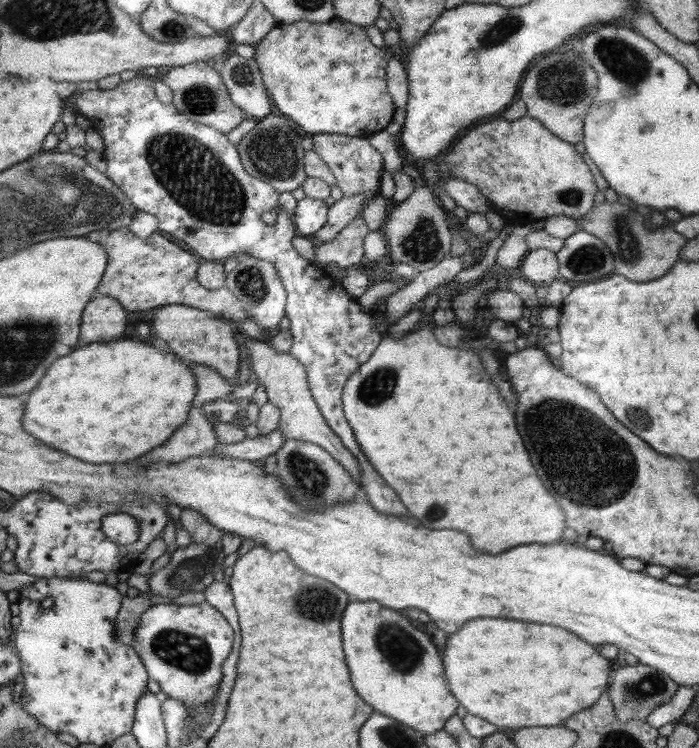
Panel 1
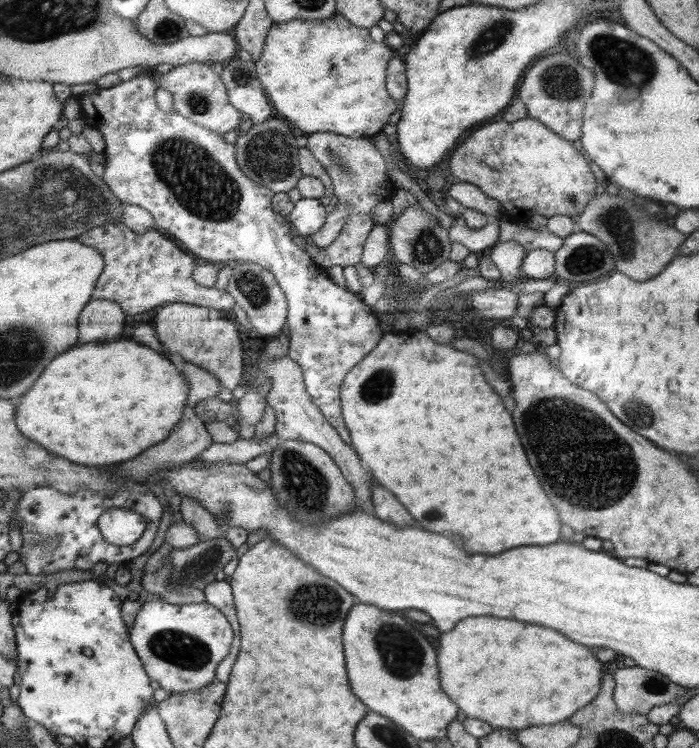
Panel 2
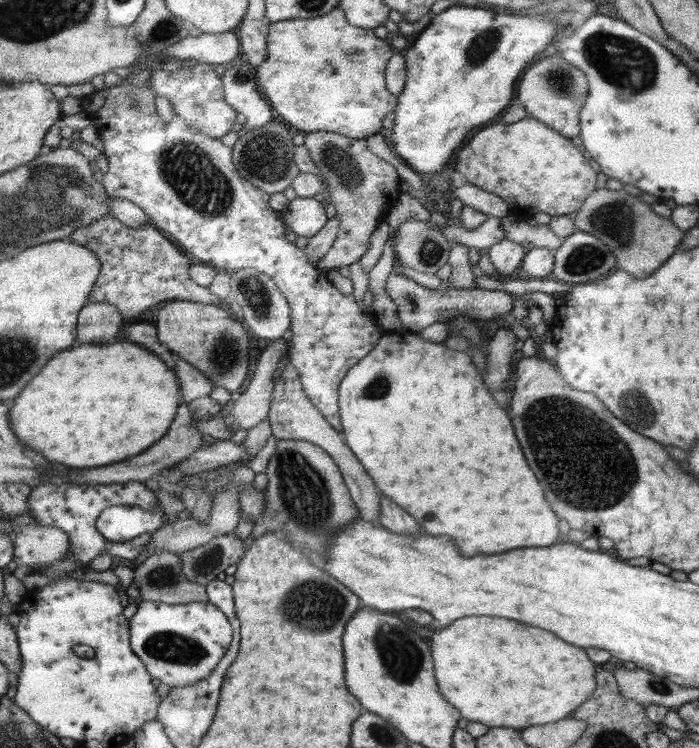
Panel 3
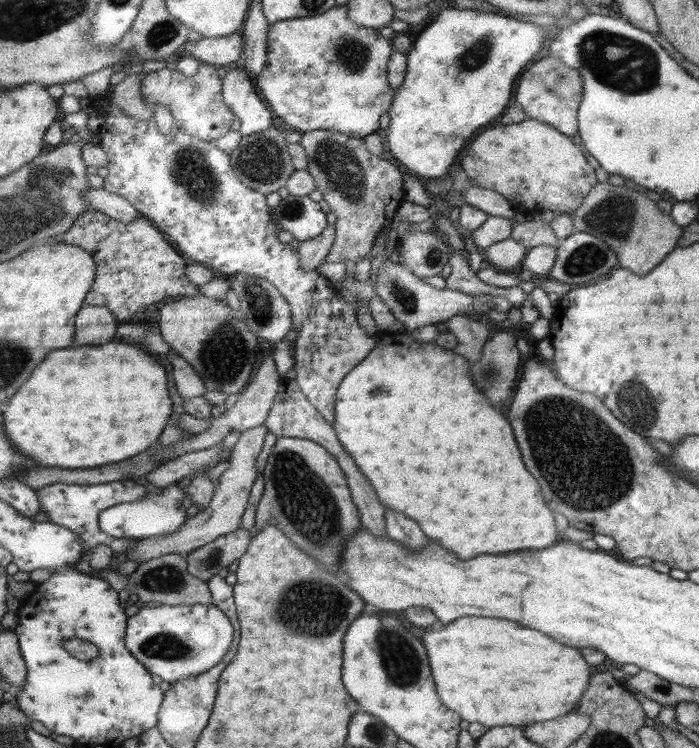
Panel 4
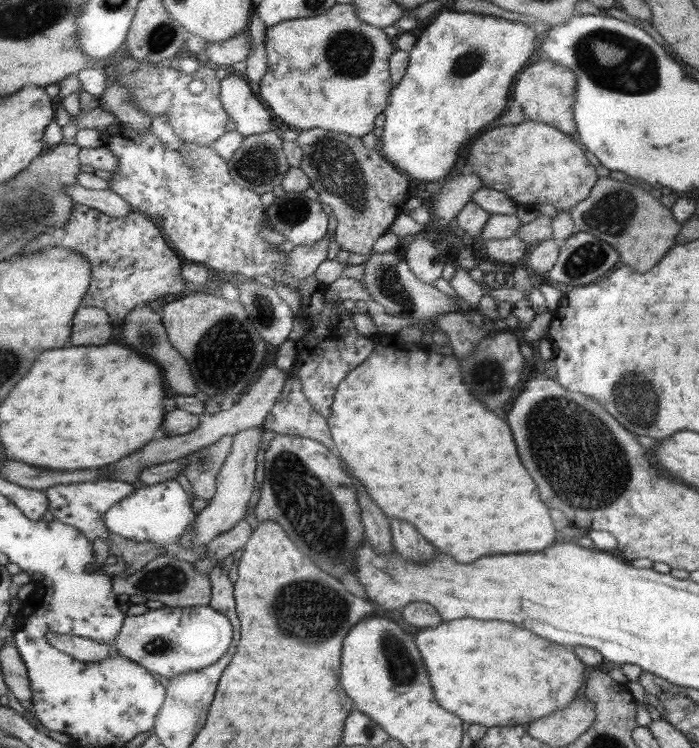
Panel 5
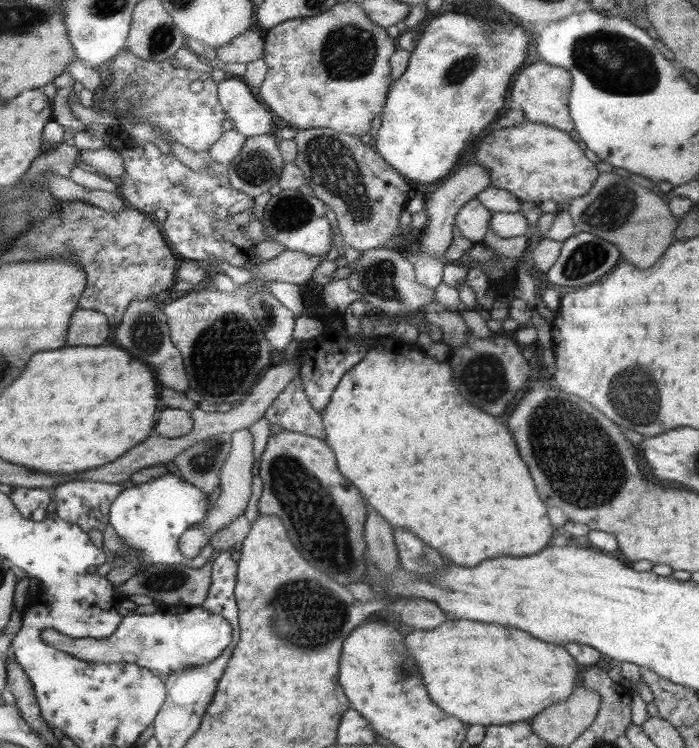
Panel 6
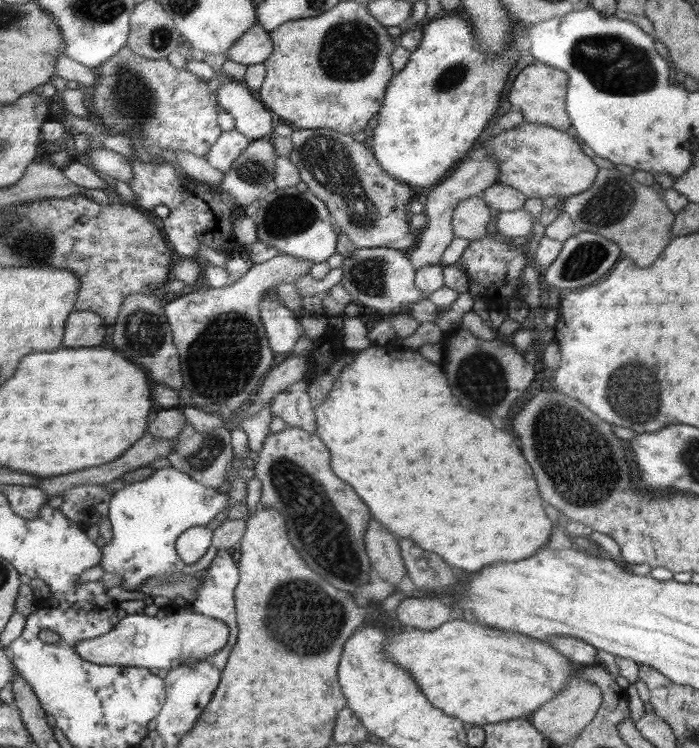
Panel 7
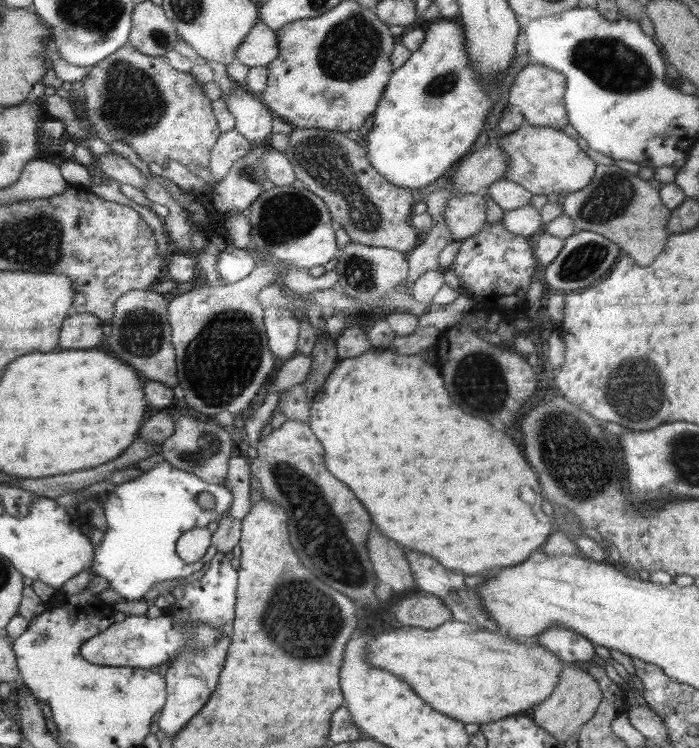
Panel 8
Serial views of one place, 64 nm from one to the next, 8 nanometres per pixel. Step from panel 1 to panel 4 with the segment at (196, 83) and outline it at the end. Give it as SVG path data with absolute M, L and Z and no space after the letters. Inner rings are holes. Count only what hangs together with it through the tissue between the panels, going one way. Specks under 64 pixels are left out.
M202 62L193 76L185 76L178 69L158 66L158 71L150 71L140 75L142 100L146 106L155 110L158 106L166 106L174 117L175 126L187 136L213 142L230 131L235 120L232 110L222 100L222 79L218 77L217 66Z

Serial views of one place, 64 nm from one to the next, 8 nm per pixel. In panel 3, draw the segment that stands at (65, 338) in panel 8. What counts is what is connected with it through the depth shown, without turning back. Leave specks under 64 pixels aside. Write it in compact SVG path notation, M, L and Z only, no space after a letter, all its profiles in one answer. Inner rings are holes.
M86 302L78 313L77 340L82 344L114 342L123 330L124 318L116 306L108 302Z

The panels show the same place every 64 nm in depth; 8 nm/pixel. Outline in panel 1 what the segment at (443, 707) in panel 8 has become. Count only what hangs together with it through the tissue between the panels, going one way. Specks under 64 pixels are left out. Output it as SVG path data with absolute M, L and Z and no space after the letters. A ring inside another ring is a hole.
M474 618L450 634L446 638L442 664L445 682L459 705L466 708L468 714L484 718L498 729L563 724L568 717L594 705L612 676L610 660L564 628L502 618Z

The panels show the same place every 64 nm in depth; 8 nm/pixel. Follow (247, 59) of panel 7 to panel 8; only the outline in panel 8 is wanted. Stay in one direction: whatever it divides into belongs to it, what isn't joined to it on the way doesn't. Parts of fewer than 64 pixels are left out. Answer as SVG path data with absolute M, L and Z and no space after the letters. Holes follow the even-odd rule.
M259 20L248 34L238 50L236 59L246 66L268 66L280 54L278 35L264 21Z

